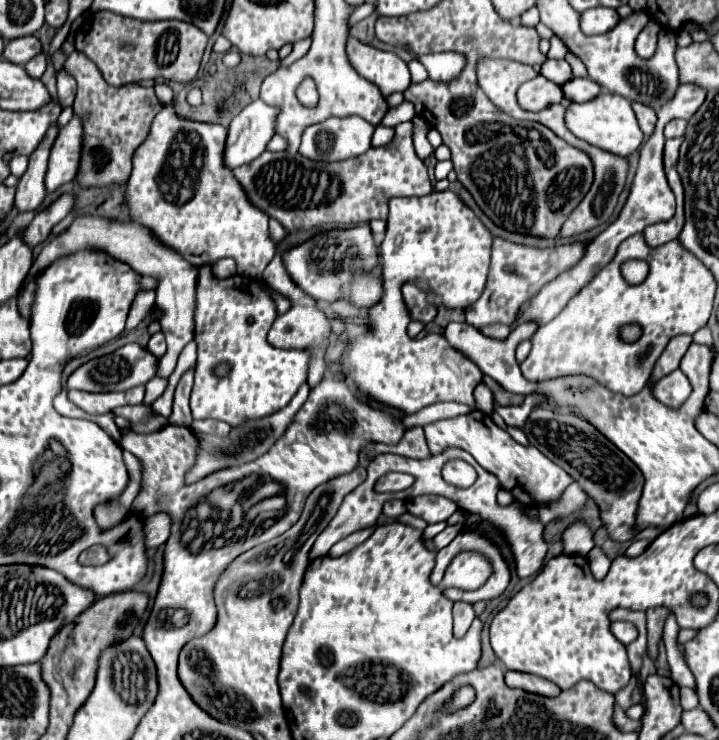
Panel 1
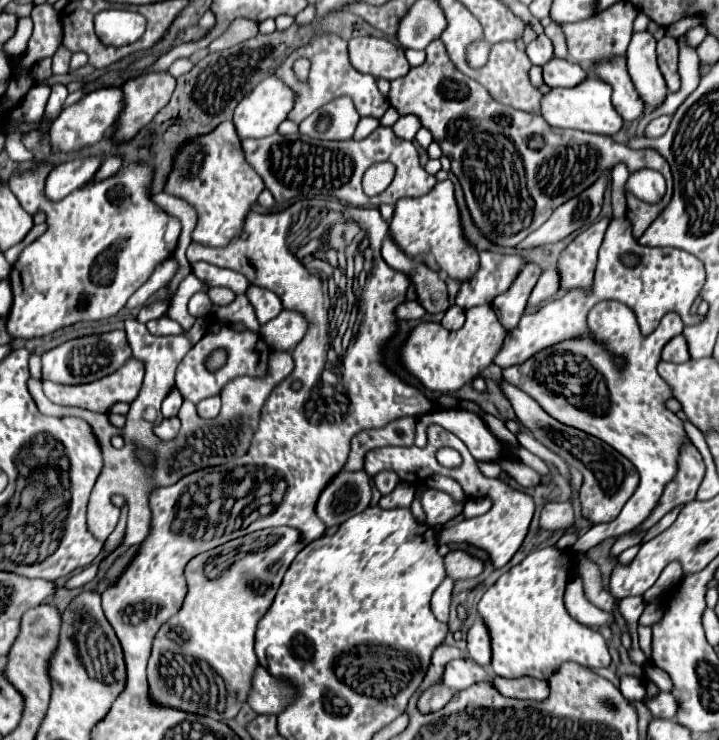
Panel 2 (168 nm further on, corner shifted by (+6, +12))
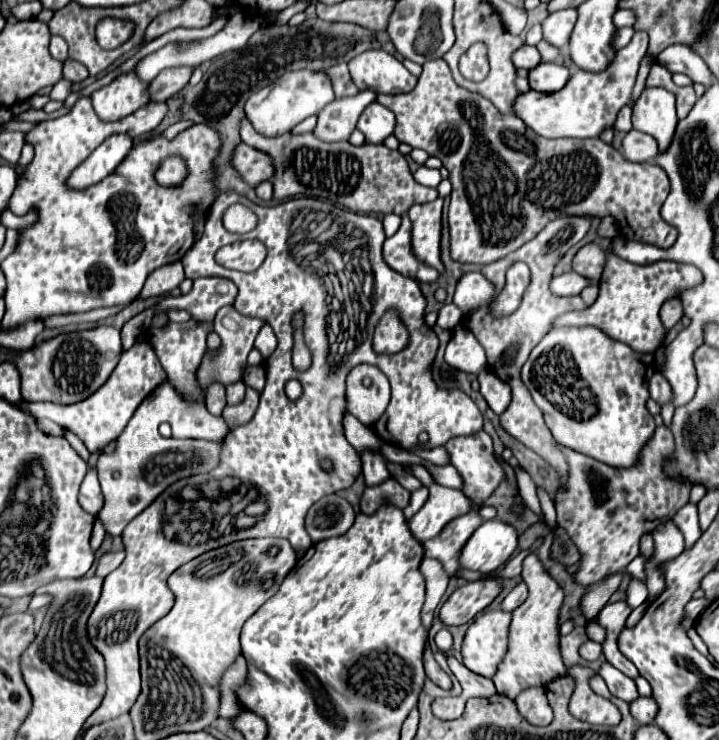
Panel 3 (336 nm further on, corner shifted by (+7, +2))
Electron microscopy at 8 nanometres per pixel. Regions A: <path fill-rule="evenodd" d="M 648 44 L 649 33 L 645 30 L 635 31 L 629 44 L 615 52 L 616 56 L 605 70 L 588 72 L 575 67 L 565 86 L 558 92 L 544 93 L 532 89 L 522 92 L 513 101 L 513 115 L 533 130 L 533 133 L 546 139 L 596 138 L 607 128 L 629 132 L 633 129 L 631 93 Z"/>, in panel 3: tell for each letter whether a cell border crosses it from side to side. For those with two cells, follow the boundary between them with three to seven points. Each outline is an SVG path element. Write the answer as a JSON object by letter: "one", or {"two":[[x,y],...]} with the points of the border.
{"A":{"two":[[629,105],[626,104],[616,114],[612,127]]}}

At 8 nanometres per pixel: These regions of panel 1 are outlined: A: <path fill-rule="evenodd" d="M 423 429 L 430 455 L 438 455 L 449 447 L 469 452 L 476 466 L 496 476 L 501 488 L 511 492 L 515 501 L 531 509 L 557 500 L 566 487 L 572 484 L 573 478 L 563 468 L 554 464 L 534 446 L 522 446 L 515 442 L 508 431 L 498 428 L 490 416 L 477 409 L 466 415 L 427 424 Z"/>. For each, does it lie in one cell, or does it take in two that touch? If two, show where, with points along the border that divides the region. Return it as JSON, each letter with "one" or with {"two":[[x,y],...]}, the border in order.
{"A":"one"}

